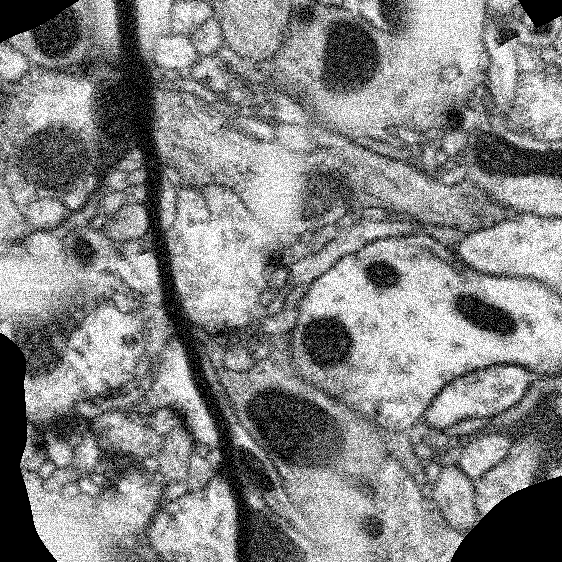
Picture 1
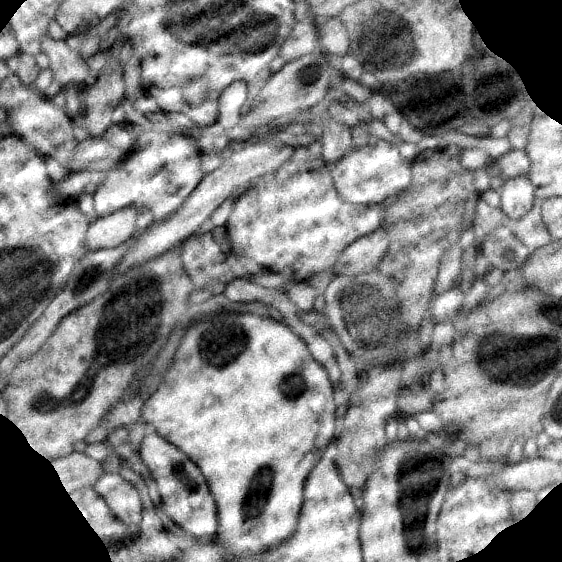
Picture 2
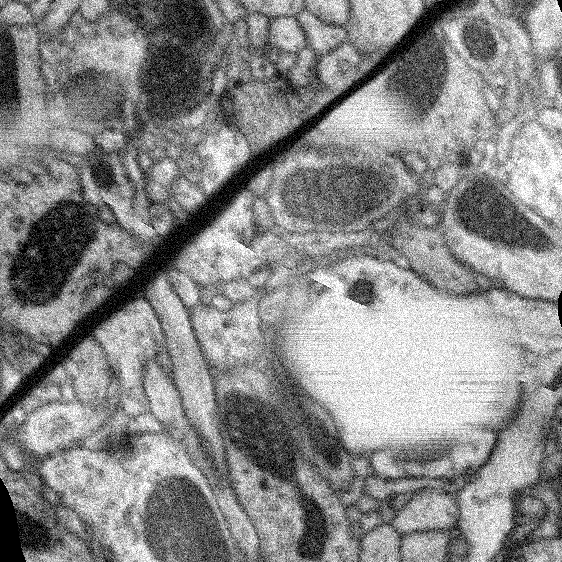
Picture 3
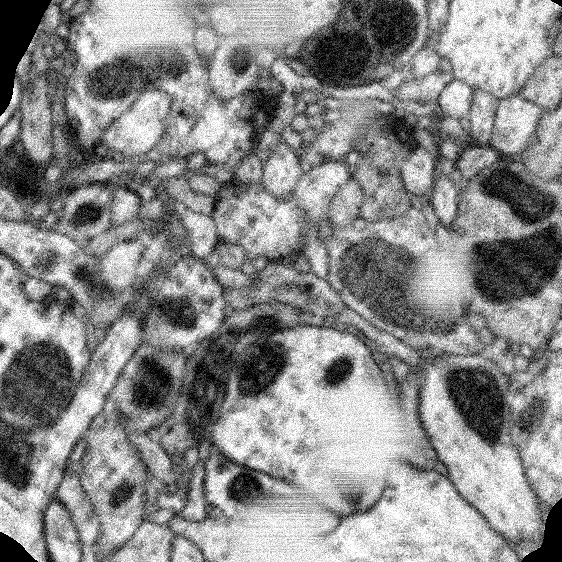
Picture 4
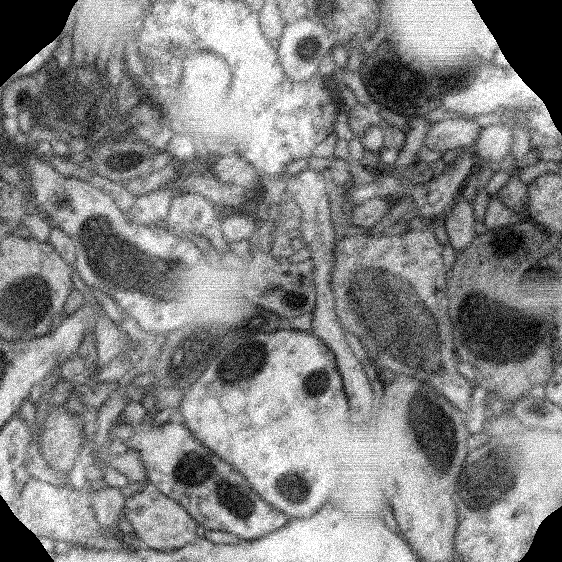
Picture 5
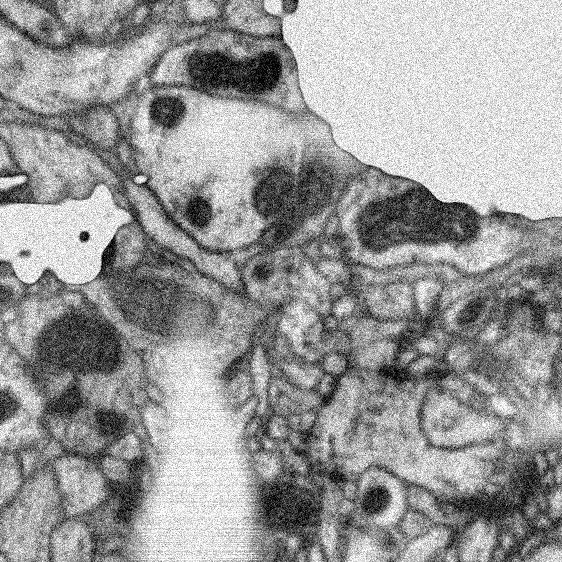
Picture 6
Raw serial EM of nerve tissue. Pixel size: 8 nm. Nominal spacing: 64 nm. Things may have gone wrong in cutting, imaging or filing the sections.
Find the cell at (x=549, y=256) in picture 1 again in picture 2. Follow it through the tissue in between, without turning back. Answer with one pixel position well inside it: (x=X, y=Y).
(x=324, y=554)

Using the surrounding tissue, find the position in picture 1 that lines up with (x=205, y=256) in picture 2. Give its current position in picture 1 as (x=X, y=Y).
(x=241, y=351)

